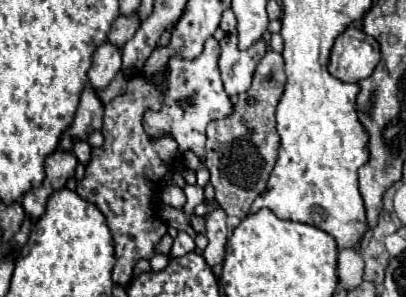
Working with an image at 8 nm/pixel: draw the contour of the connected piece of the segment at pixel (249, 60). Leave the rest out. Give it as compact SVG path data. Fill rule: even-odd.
M227 33L221 41L221 55L219 55L219 71L223 79L223 87L227 97L235 97L251 87L251 79L255 73L257 63L267 51L265 39L255 41L249 49L239 49L237 33Z

